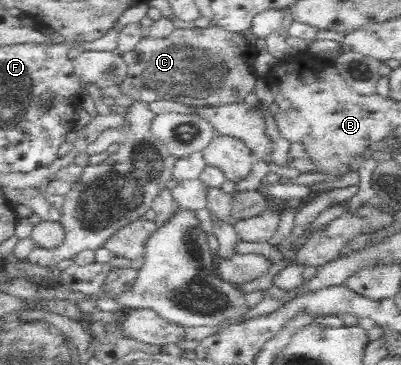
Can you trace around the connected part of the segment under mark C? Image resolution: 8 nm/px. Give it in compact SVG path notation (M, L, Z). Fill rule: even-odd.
M211 25L209 28L177 28L171 35L166 38L155 39L153 36L143 37L142 40L131 50L127 51L124 54L120 55L123 58L123 62L125 62L125 66L127 66L127 71L125 77L123 77L120 88L123 94L128 95L133 100L137 100L138 102L151 102L158 99L166 99L166 100L178 100L178 102L182 102L188 106L202 106L207 103L217 104L219 102L231 102L231 101L244 101L245 95L249 93L249 91L254 89L256 85L256 77L254 77L253 73L248 73L249 71L249 61L250 56L255 53L254 48L248 45L244 40L241 34L227 31L225 28L221 26L213 26Z

